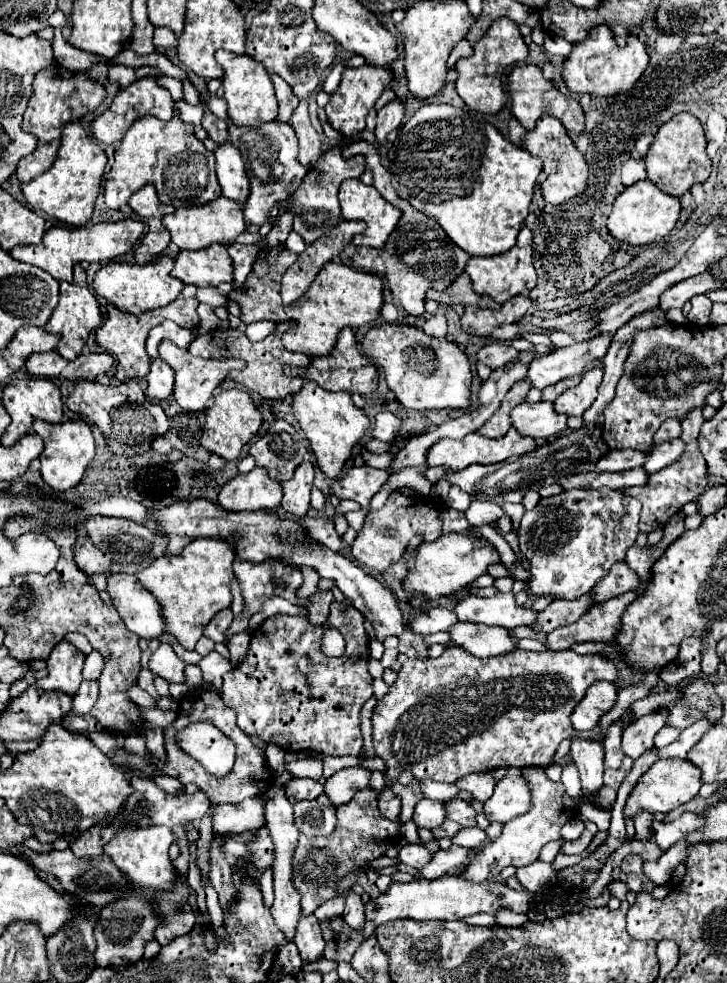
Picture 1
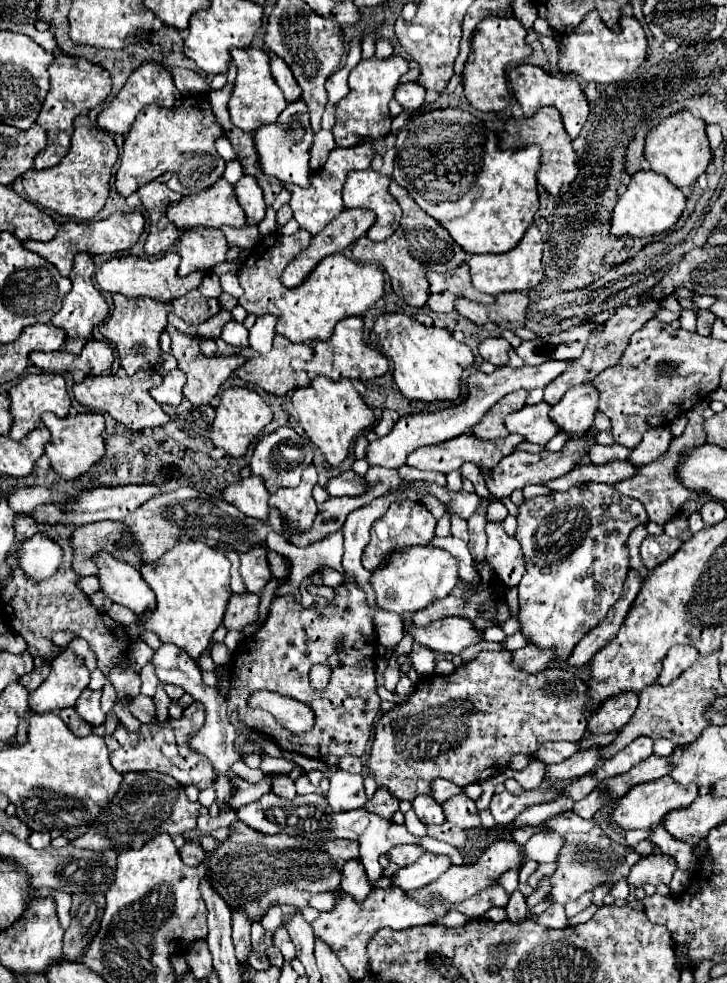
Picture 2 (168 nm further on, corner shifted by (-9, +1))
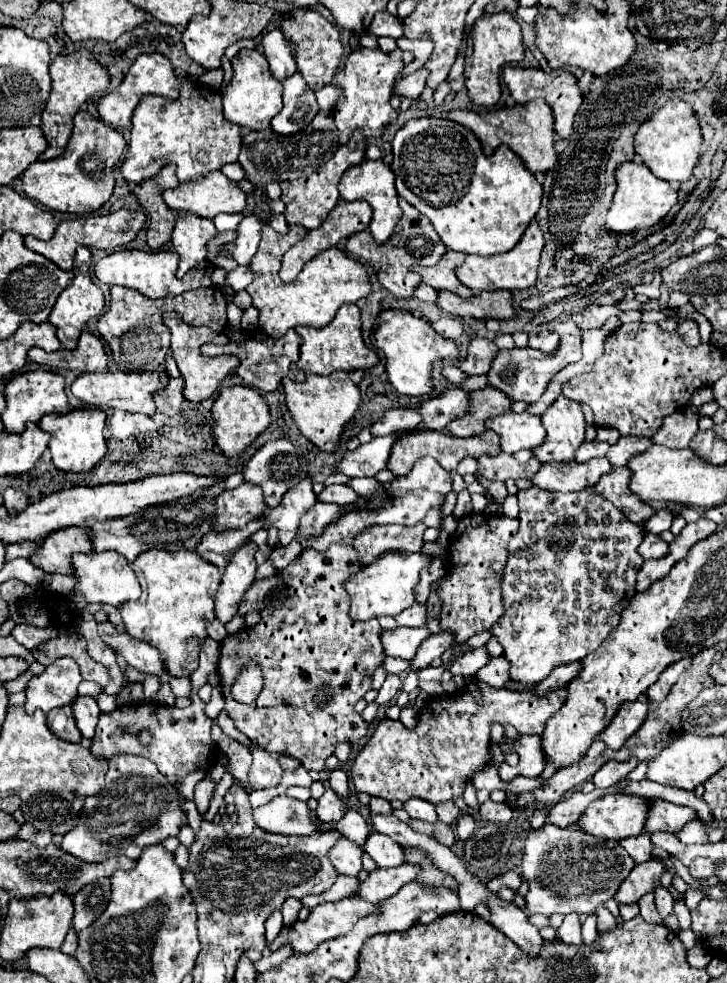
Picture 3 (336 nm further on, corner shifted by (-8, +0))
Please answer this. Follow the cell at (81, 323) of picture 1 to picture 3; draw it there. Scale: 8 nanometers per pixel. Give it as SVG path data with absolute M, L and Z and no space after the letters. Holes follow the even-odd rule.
M79 247L77 255L75 255L75 263L73 263L73 273L75 279L73 283L59 295L57 303L53 305L53 311L49 315L49 323L53 323L57 327L57 337L61 341L63 347L67 349L75 349L81 331L85 329L87 321L93 317L99 317L101 311L105 311L105 297L101 293L101 289L91 281L91 253L87 247Z

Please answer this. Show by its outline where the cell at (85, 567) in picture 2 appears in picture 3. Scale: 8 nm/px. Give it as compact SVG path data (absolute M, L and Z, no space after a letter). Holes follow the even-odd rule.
M67 527L51 533L41 541L39 551L29 561L45 573L75 575L75 569L71 569L71 555L75 551L93 553L91 537L87 537L87 529L83 527Z

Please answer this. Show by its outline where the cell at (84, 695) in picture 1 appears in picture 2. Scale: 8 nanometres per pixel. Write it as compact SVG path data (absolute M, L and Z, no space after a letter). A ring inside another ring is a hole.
M86 688L86 690L80 694L80 700L76 702L76 712L78 712L88 724L92 724L92 726L100 726L100 724L106 722L106 714L100 710L100 696L102 696L100 690L92 692L92 690Z

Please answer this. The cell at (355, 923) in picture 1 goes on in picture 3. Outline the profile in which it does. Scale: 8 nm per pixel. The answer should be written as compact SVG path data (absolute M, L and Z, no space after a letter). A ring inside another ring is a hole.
M341 837L335 843L335 847L331 849L331 863L335 865L335 869L339 873L343 873L347 877L357 877L361 873L361 869L363 869L361 855L363 855L363 851L355 843Z

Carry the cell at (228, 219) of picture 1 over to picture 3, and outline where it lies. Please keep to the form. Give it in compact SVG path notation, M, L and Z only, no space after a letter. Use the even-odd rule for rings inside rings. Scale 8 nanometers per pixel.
M213 171L197 183L181 183L177 189L167 189L163 201L173 211L195 213L205 219L215 219L219 213L243 213L247 207L245 193L221 171Z

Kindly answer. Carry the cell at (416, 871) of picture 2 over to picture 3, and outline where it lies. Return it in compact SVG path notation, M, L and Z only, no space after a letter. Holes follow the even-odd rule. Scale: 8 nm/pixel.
M407 863L393 869L375 869L367 881L361 881L357 895L371 903L379 903L387 897L393 897L409 881L415 881L417 875L419 865L407 865Z

